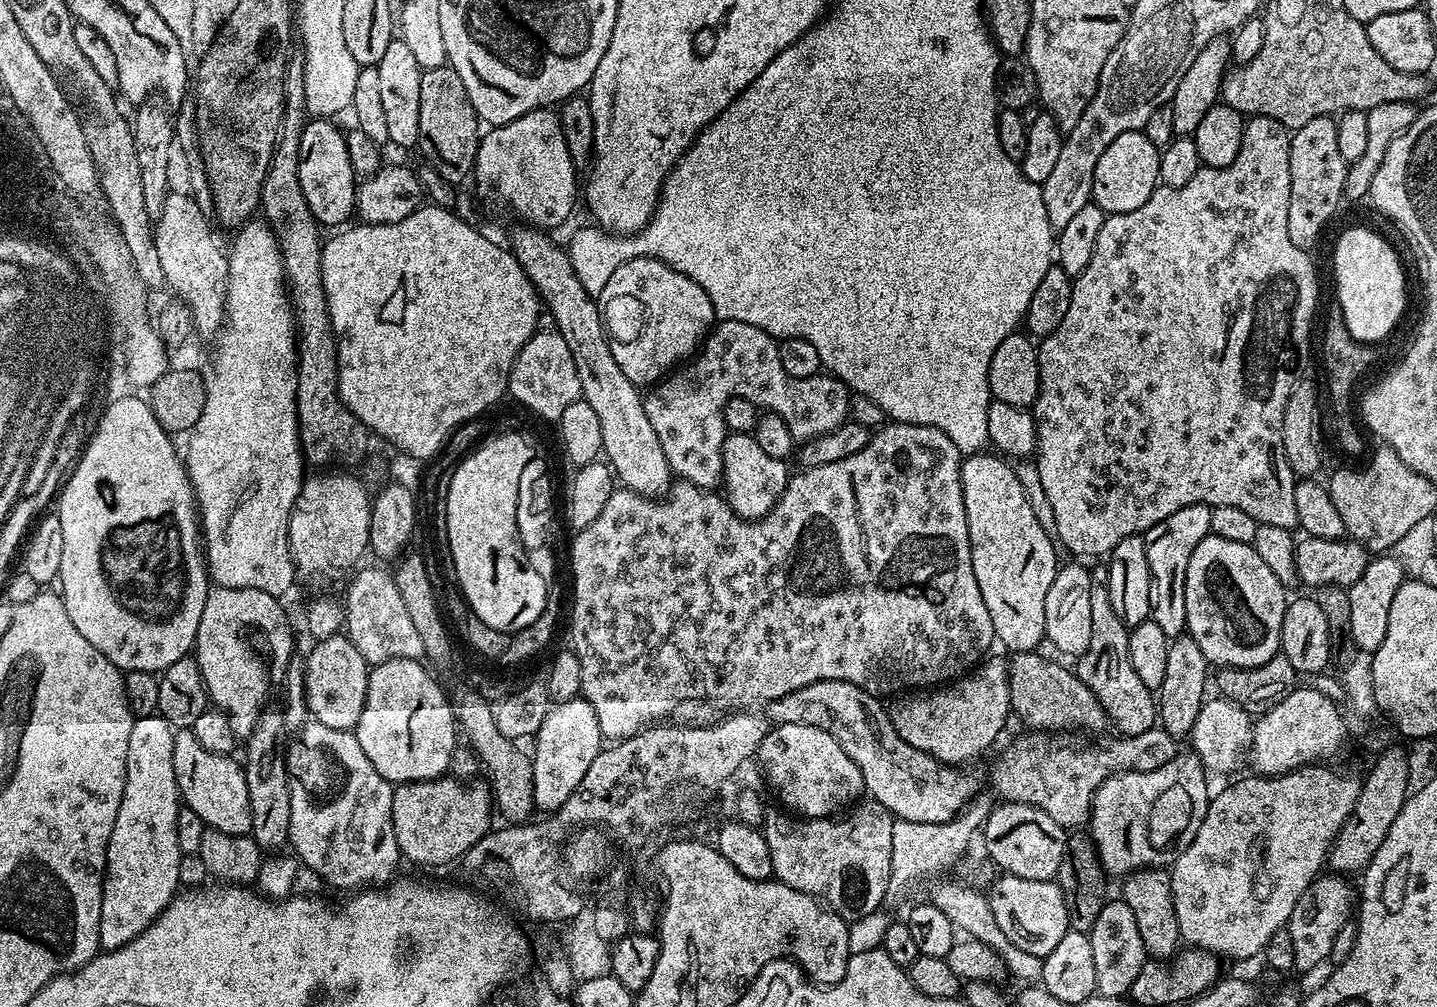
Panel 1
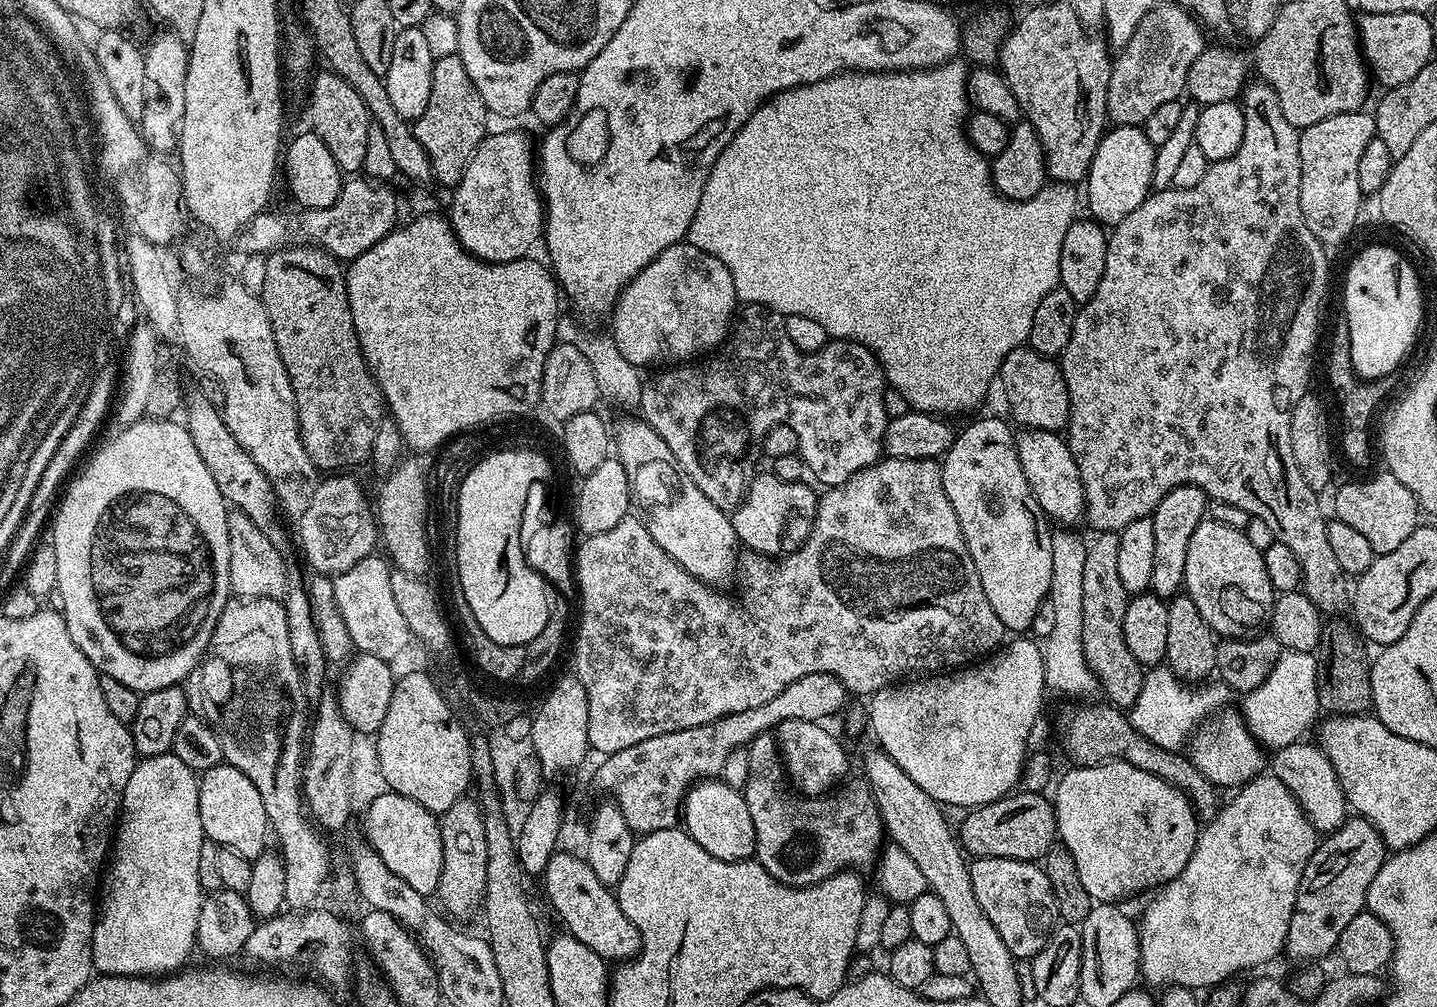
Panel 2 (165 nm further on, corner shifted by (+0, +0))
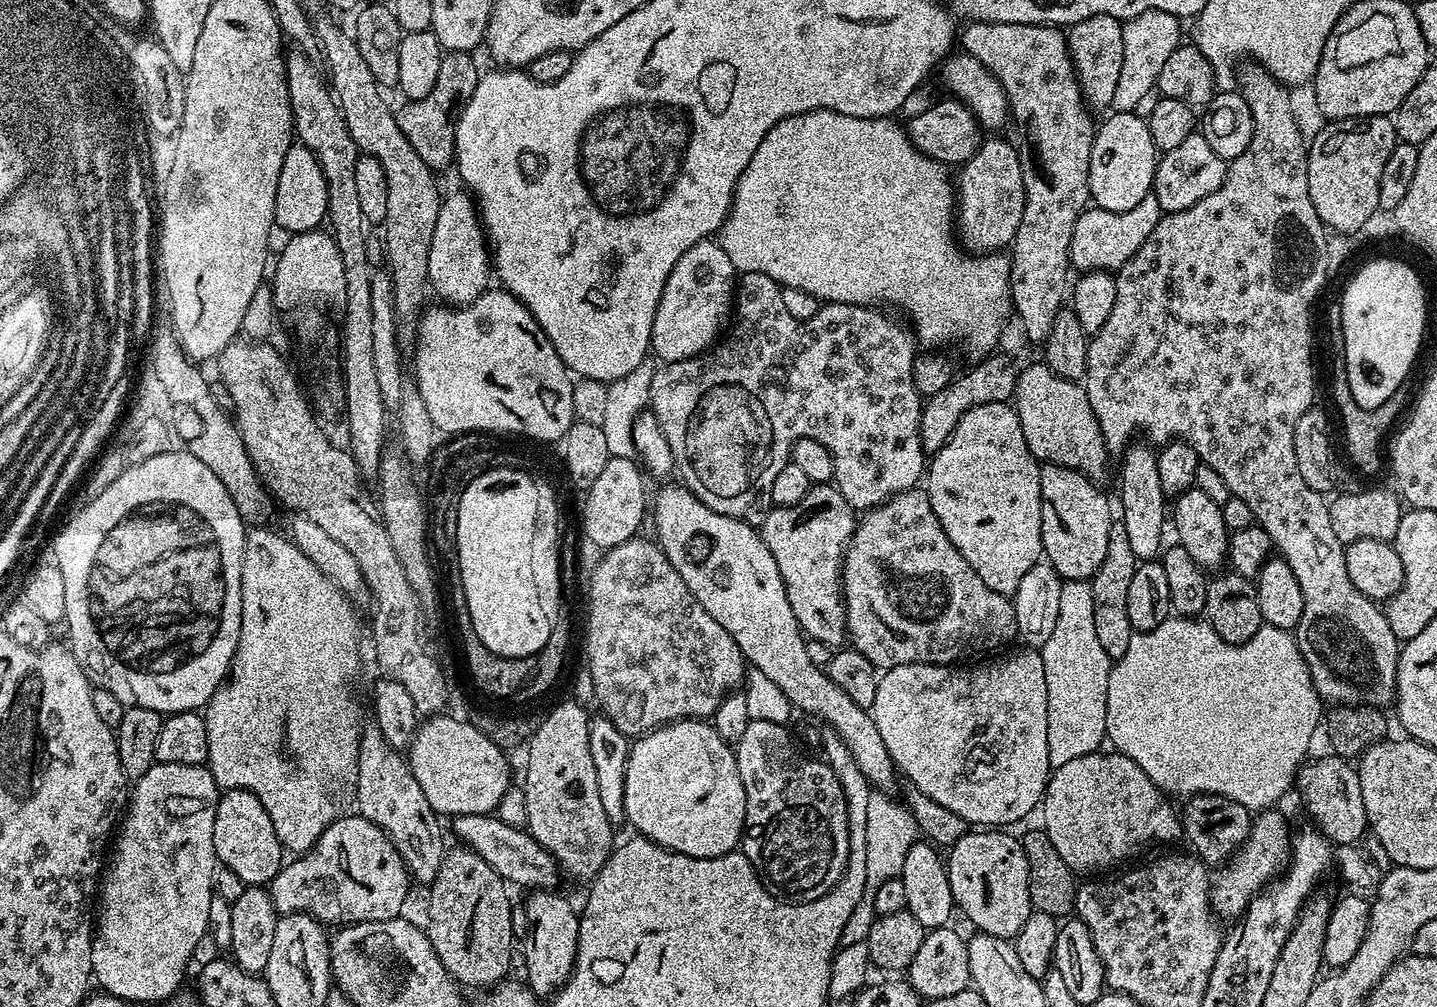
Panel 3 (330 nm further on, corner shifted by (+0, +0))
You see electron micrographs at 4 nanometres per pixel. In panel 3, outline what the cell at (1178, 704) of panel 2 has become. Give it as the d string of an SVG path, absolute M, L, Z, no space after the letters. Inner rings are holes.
M1173 615L1158 626L1154 626L1154 630L1136 632L1130 638L1130 646L1126 646L1126 654L1113 663L1106 690L1106 730L1108 731L1106 740L1120 755L1138 762L1138 766L1146 770L1150 782L1158 785L1161 792L1165 794L1187 798L1209 792L1230 798L1250 810L1268 810L1279 805L1276 803L1288 791L1293 791L1296 773L1309 755L1308 747L1316 736L1316 727L1319 724L1321 727L1322 724L1320 708L1322 709L1320 695L1316 692L1310 670L1298 650L1296 637L1289 629L1275 628L1263 623L1258 634L1254 634L1254 638L1250 638L1245 644L1228 644L1222 638L1218 638L1218 634L1207 619Z

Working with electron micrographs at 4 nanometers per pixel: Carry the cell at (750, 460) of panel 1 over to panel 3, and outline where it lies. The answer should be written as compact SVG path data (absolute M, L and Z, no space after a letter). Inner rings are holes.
M827 483L813 484L808 489L806 498L802 498L802 502L794 506L769 507L758 528L770 554L774 554L774 562L778 562L778 570L786 586L786 598L790 598L790 610L794 610L798 626L809 641L829 644L829 649L832 650L839 649L846 640L842 565L857 523L857 513L846 502L846 498L842 498L842 494L831 483Z

